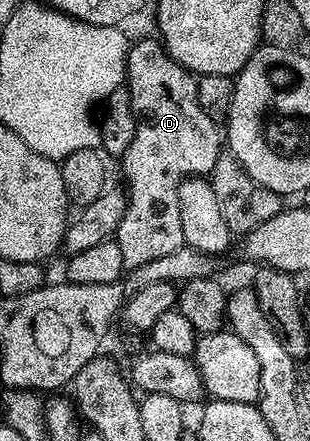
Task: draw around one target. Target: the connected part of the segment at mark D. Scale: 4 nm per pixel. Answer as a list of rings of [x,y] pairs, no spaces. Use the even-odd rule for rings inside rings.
[[[153,39],[134,42],[129,48],[129,56],[125,59],[125,83],[129,103],[138,120],[135,137],[123,156],[125,179],[129,182],[129,187],[127,186],[123,221],[119,225],[115,241],[123,253],[125,266],[129,269],[155,261],[167,253],[174,253],[185,245],[183,225],[179,225],[179,185],[190,177],[208,176],[215,169],[216,159],[223,152],[223,135],[218,124],[211,117],[207,117],[203,109],[199,109],[198,76],[170,57],[164,43]]]

